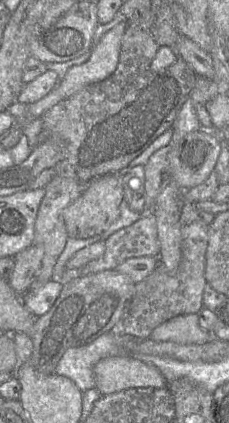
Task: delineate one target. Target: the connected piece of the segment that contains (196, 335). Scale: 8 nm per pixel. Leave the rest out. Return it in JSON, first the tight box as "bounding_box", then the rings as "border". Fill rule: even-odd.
{"bounding_box":[149,313,212,344],"border":[[[195,313],[171,318],[156,327],[149,338],[179,344],[203,344],[211,340],[212,333],[201,329]]]}

